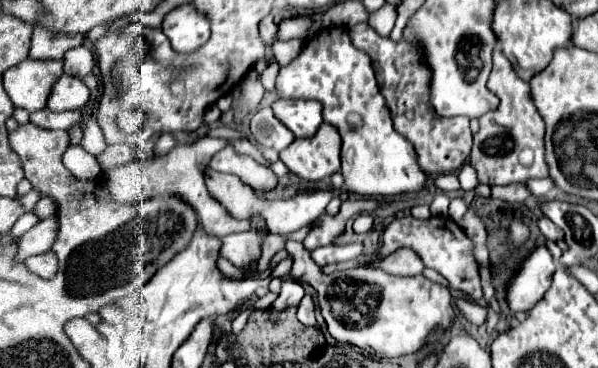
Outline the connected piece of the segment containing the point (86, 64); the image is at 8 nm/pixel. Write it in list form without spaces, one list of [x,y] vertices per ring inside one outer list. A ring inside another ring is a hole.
[[[85,45],[81,47],[75,47],[75,49],[69,49],[63,57],[63,63],[65,63],[65,73],[67,75],[75,75],[75,77],[83,77],[87,73],[91,73],[93,69],[93,51]]]

